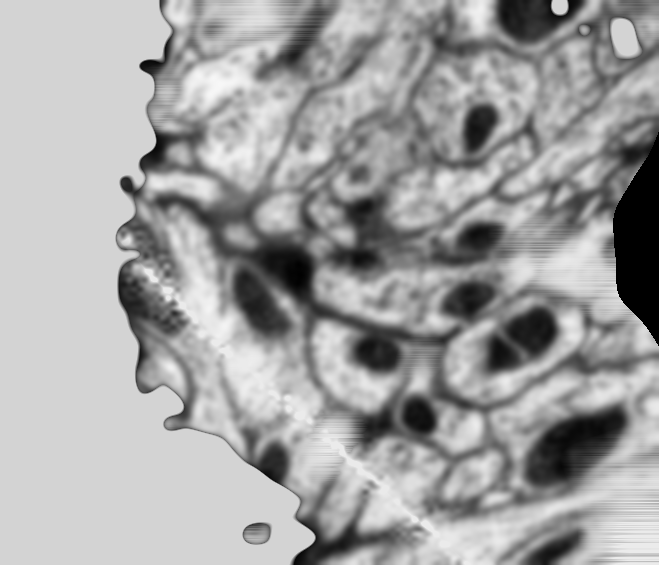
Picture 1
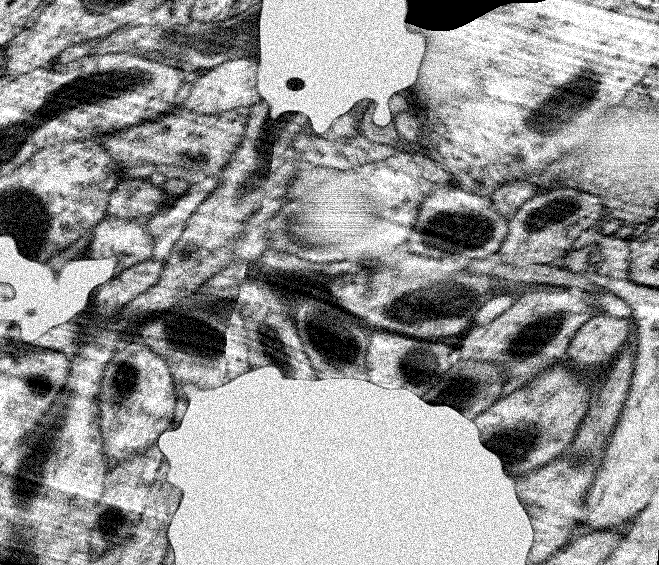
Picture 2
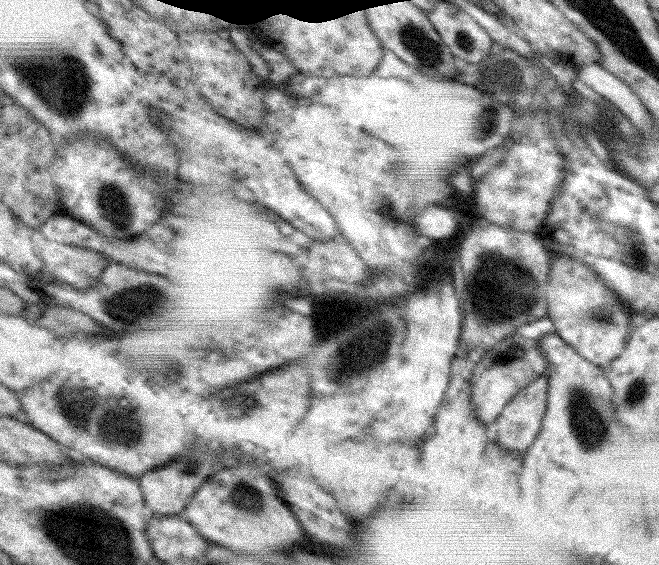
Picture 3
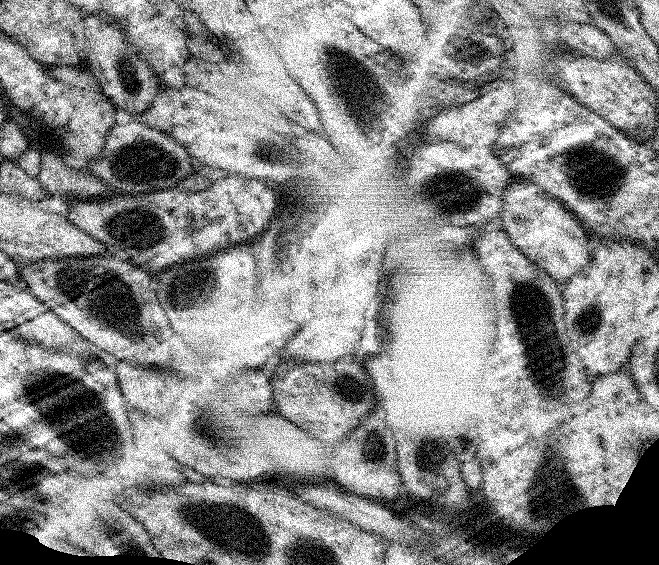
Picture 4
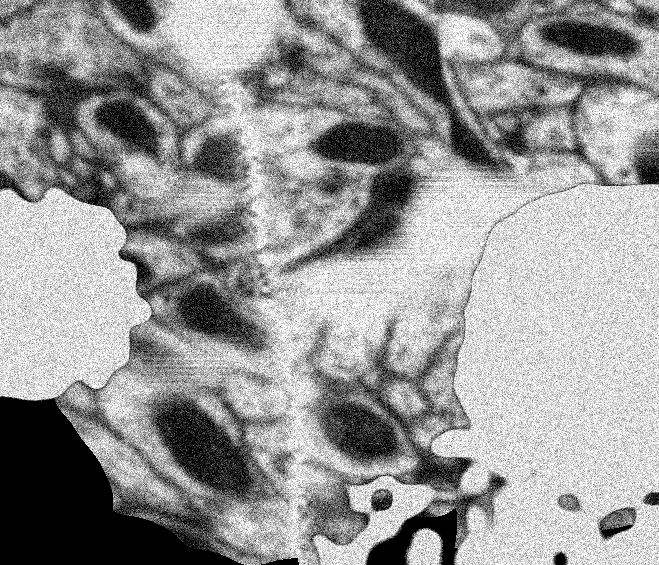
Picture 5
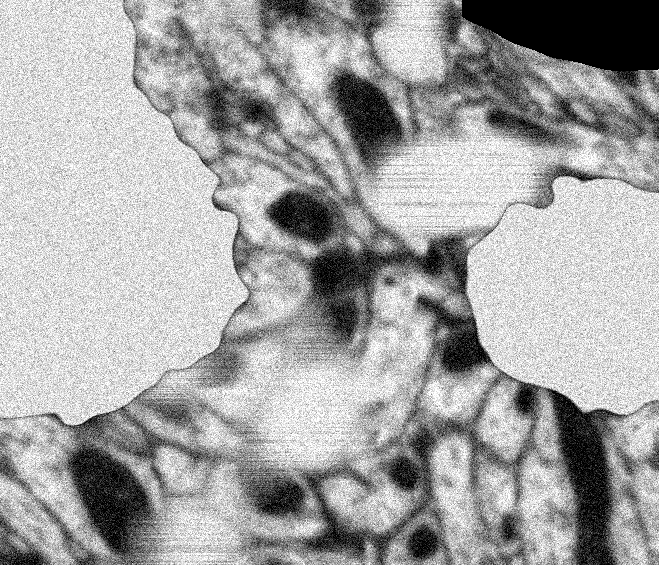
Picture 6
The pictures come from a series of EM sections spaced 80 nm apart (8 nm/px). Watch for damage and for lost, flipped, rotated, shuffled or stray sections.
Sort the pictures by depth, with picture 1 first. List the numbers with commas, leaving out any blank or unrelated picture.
1, 3, 4, 6, 5, 2

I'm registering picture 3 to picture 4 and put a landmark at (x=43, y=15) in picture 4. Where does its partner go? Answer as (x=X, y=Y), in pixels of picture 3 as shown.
(x=18, y=167)

